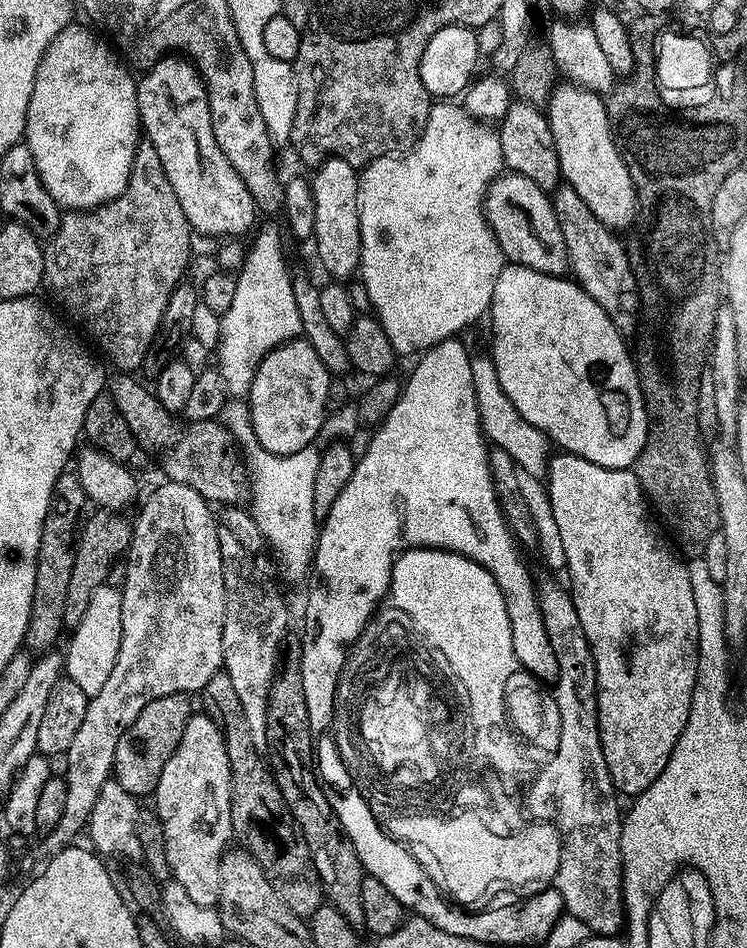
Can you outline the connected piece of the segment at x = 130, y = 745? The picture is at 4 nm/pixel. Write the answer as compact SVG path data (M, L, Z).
M163 696L150 702L134 723L128 728L126 738L117 744L116 759L119 760L120 775L114 780L123 790L131 795L140 795L151 788L152 780L157 780L162 774L167 760L176 753L178 742L182 740L182 730L186 728L188 717L194 712L194 708L188 705L189 697Z

